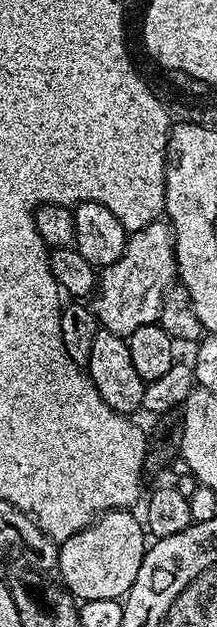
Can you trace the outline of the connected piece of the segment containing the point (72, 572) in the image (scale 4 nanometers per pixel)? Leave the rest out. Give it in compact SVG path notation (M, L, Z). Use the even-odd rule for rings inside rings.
M127 509L118 511L105 511L95 522L88 525L84 531L73 537L62 540L59 547L59 566L57 575L63 578L62 586L79 601L109 601L110 599L122 600L133 581L137 581L137 569L141 569L143 555L147 552L148 540L143 540L145 527L139 519Z

